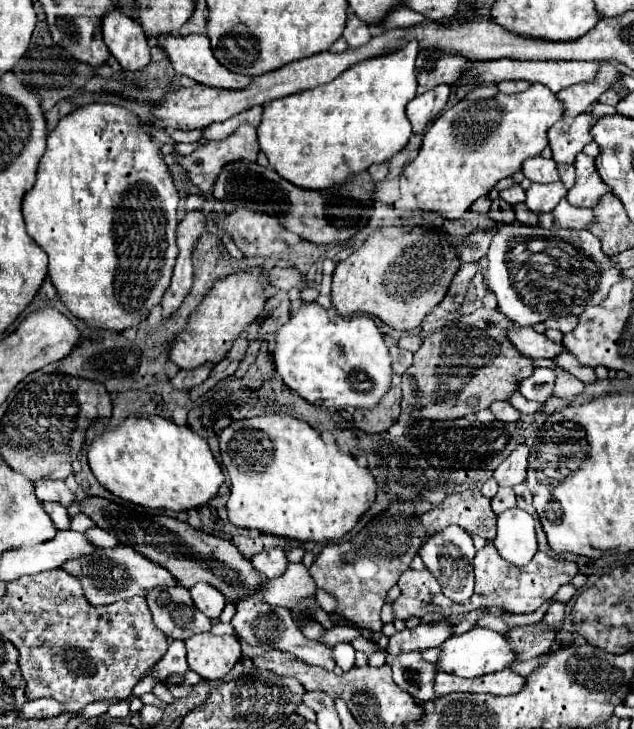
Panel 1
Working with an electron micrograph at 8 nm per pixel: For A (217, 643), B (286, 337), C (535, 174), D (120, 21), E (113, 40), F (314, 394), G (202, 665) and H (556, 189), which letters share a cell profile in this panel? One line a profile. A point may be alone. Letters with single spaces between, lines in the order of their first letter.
A G
B F
C
D E
H

